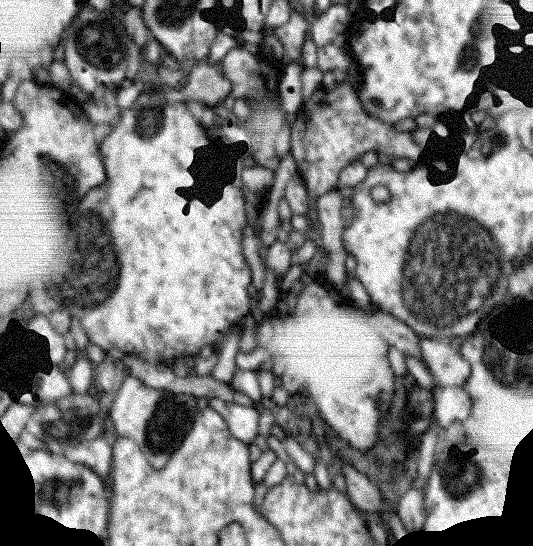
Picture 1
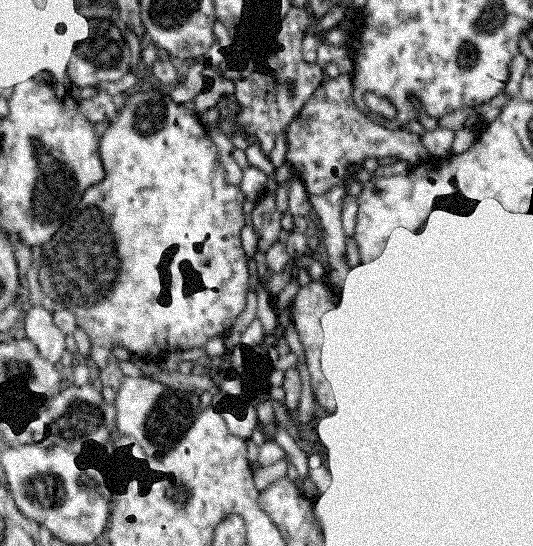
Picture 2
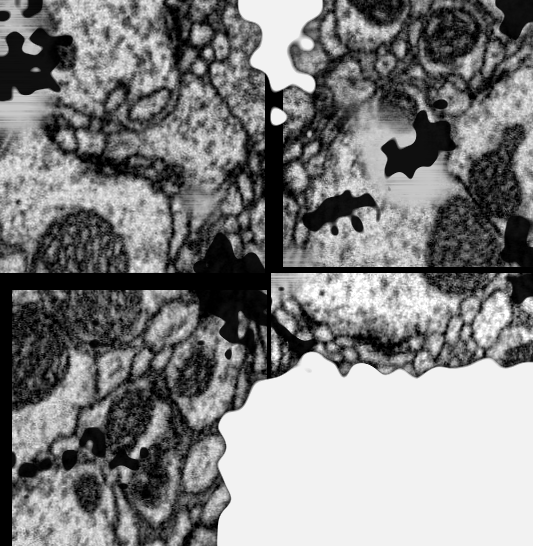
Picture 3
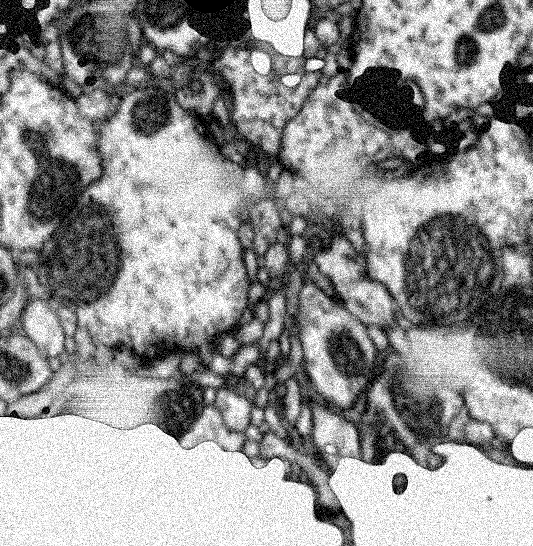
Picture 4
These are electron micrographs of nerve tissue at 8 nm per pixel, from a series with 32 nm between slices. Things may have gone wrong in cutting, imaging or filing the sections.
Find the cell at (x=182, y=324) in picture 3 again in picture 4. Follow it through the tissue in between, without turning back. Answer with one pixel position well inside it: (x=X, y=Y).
(x=368, y=302)

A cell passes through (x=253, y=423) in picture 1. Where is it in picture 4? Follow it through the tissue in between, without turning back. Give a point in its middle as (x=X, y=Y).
(x=236, y=410)

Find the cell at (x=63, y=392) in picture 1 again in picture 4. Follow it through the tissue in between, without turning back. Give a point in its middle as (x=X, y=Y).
(x=16, y=368)

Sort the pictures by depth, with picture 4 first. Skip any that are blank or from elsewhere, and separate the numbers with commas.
4, 3, 2, 1

